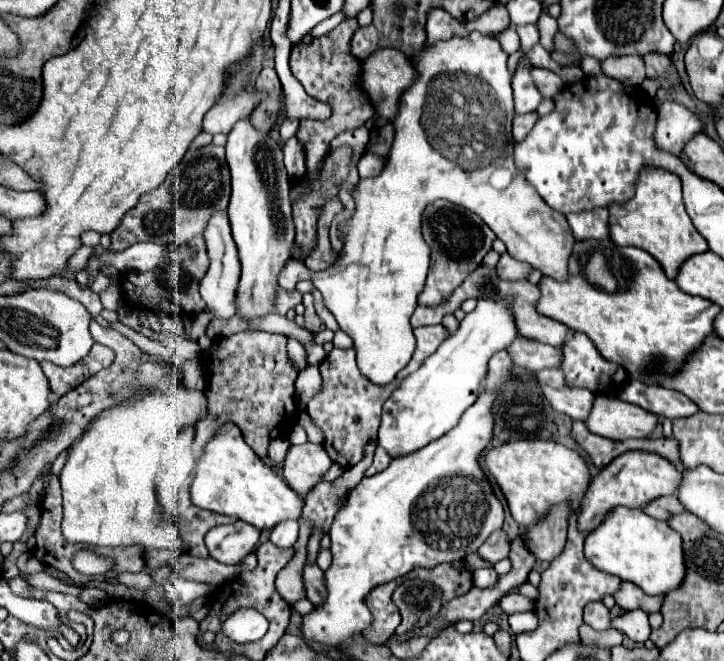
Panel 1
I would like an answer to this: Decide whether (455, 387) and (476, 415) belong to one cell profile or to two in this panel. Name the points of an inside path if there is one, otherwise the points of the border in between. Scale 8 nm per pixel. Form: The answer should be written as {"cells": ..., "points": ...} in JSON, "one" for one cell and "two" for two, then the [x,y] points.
{"cells":"two","points":[[443,437],[448,431],[451,431],[458,425],[464,411],[467,411],[478,399],[480,391],[482,391],[482,384],[487,377],[489,366]]}

